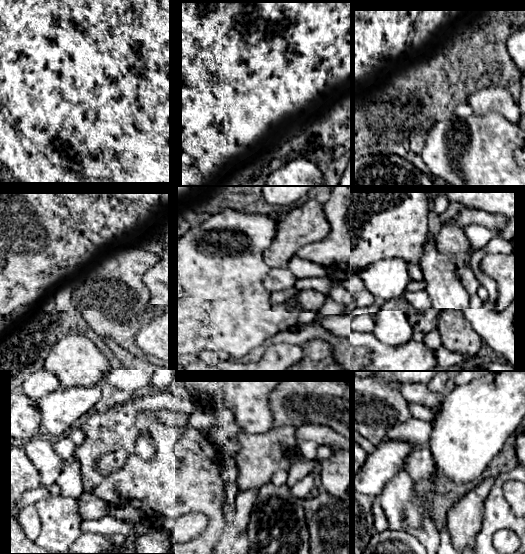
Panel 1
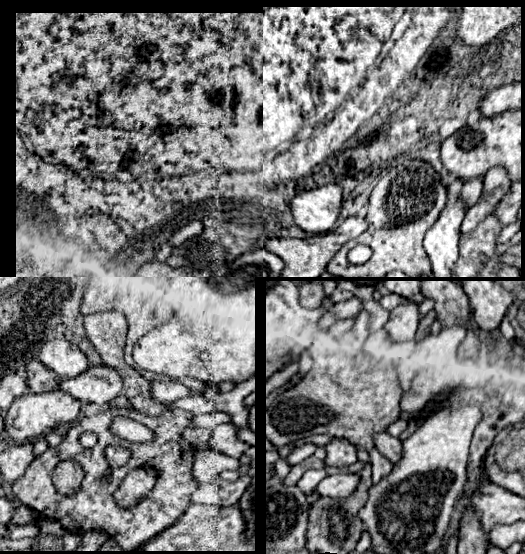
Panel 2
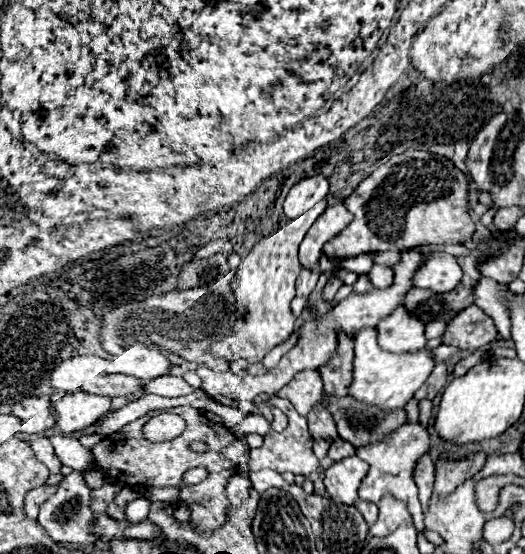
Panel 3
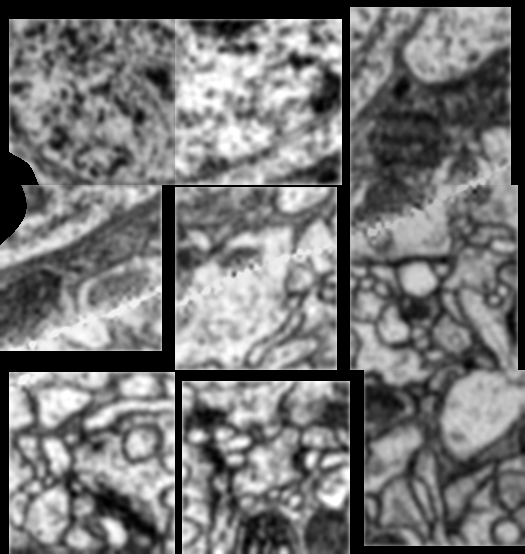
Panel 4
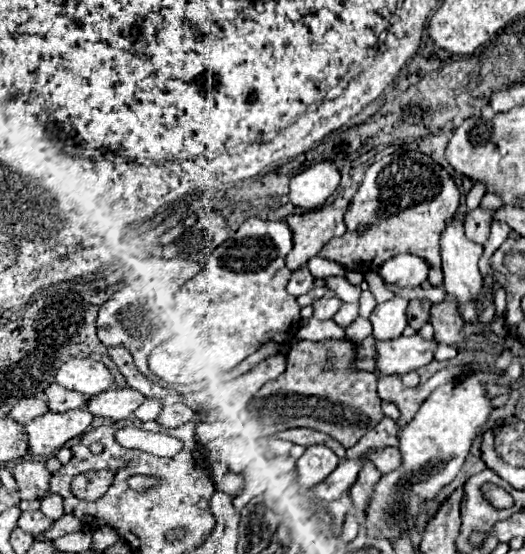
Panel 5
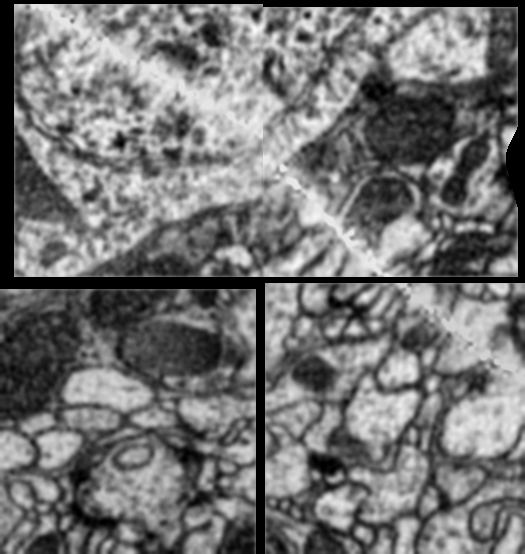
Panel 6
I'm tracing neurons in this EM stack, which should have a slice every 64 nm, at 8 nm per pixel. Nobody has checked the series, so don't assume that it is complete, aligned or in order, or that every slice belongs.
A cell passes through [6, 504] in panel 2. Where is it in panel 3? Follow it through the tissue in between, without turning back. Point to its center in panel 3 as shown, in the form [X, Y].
[66, 516]

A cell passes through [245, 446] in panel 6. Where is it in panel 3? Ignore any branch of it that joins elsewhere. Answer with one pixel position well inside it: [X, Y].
[255, 424]

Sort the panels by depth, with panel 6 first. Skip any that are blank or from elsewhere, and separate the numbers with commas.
6, 3, 4, 1, 5, 2

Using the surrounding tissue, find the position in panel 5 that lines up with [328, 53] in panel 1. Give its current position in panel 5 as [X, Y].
[314, 17]

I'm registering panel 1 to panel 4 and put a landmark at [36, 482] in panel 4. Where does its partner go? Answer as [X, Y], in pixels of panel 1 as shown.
[49, 489]

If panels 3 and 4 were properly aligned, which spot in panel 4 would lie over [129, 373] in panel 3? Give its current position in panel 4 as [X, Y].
[88, 345]

